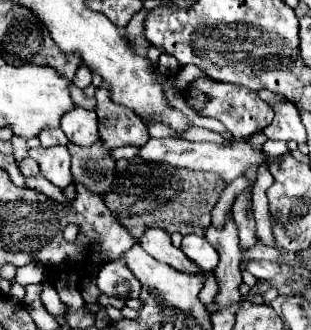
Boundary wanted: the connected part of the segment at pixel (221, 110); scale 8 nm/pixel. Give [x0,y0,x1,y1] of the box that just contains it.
[187,77,273,141]

